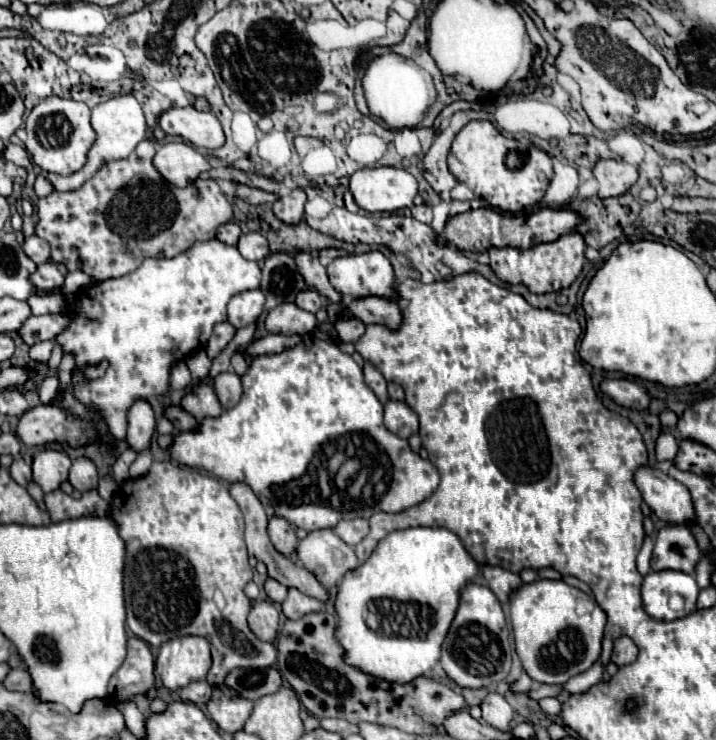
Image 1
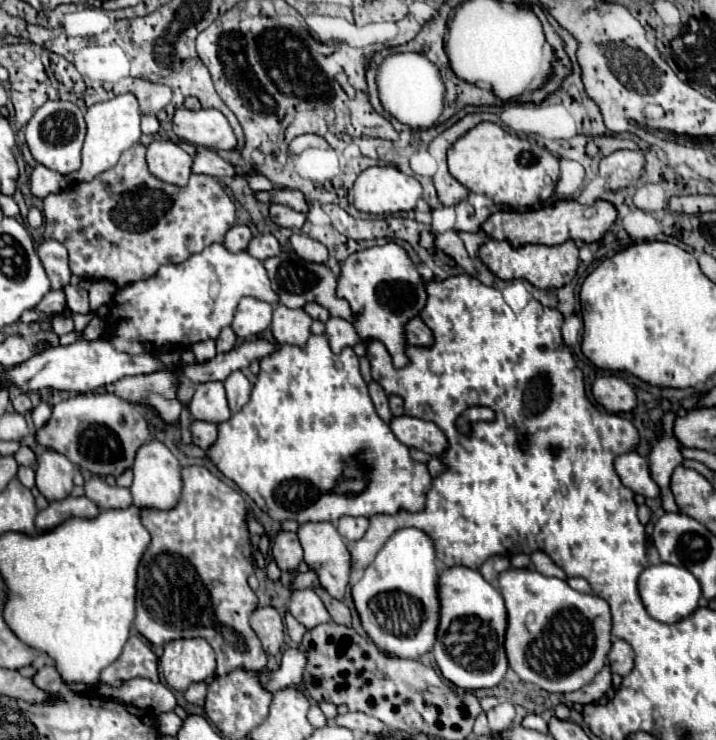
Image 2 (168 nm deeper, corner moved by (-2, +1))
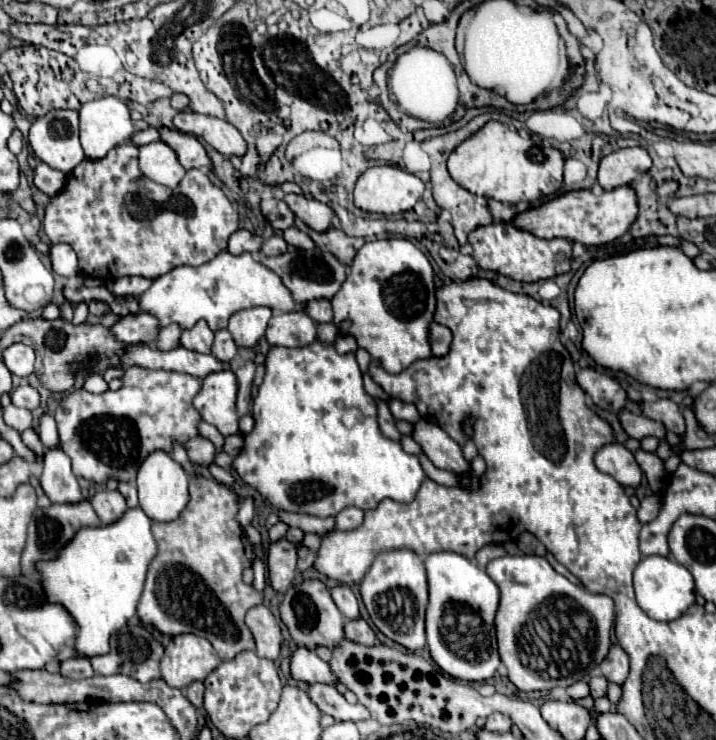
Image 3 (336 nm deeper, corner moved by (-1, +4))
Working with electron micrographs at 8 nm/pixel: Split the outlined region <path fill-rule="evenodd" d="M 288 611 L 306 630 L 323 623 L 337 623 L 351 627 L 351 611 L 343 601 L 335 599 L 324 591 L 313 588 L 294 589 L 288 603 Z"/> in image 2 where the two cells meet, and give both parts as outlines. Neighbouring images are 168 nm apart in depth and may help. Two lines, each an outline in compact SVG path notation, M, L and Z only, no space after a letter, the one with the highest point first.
M322 587L318 588L316 592L319 598L321 598L321 601L323 601L327 611L329 611L334 623L337 623L337 625L344 625L345 627L351 627L352 617L349 607L347 607L343 601L331 597Z
M313 588L292 590L288 611L301 625L305 626L306 630L333 622L329 611Z

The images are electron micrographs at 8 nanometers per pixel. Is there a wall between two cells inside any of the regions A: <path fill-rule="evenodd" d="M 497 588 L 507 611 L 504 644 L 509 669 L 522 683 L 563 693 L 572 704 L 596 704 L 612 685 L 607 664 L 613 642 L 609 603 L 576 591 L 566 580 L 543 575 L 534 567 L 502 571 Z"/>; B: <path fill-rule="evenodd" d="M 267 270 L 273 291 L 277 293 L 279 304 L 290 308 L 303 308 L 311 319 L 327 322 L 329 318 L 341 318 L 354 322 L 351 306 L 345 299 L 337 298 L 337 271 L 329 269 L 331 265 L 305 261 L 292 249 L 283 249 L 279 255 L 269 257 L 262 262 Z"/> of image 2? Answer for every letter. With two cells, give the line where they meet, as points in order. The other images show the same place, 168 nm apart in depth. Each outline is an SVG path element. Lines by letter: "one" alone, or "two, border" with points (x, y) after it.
A: two, border (606, 663), (590, 681), (575, 690), (563, 693)
B: two, border (301, 307), (307, 302), (314, 301), (320, 304), (331, 316)

